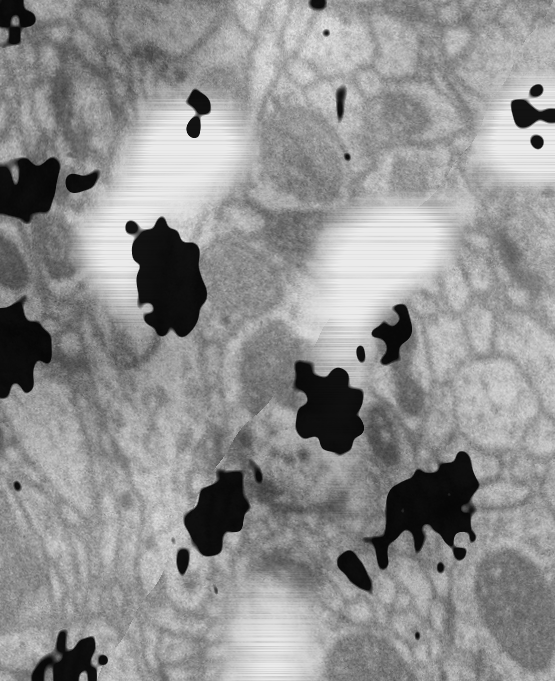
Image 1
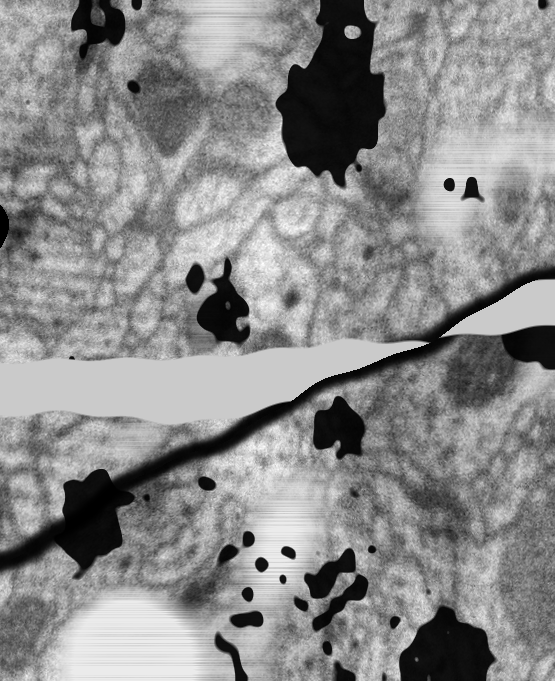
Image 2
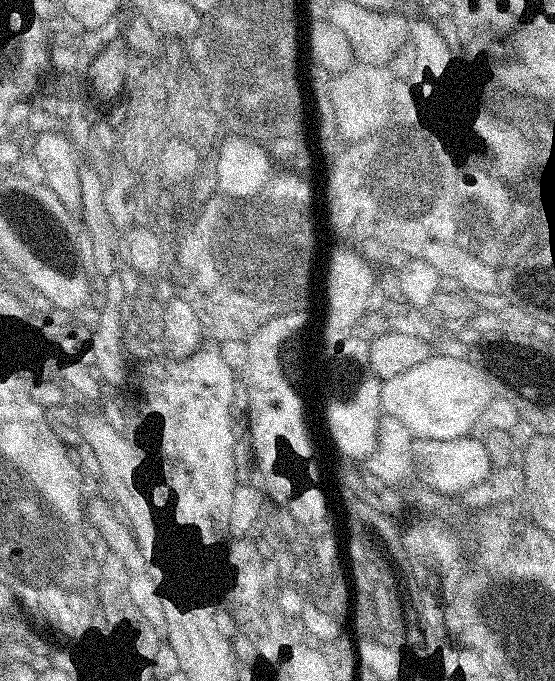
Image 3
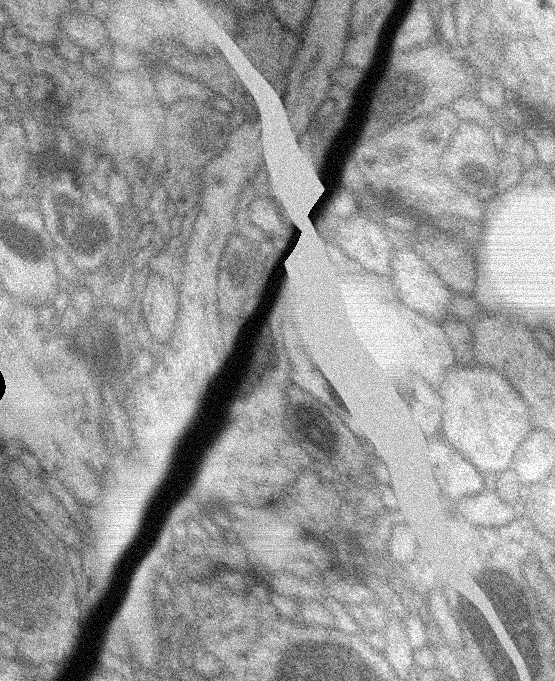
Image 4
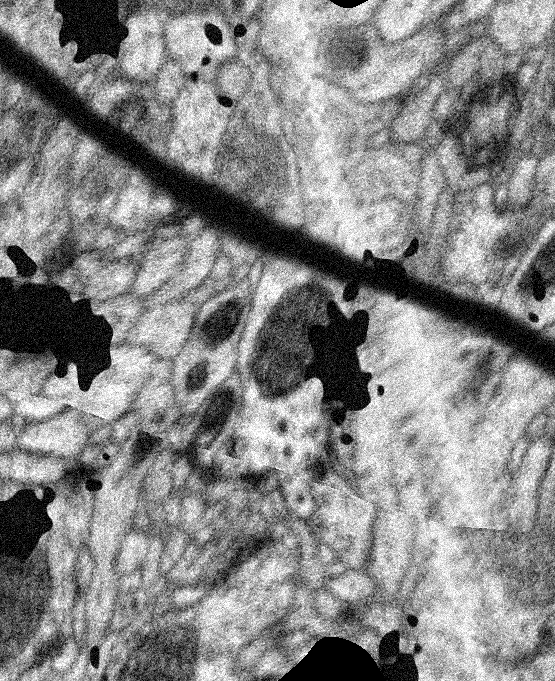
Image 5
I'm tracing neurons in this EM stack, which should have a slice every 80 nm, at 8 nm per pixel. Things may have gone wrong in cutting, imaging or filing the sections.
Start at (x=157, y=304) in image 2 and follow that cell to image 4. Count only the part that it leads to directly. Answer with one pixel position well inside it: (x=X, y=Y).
(x=423, y=292)

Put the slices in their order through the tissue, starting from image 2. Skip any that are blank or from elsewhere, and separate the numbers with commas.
2, 4, 1, 5, 3

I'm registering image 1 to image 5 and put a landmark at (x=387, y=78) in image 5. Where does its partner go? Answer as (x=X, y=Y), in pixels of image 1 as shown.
(x=168, y=38)

